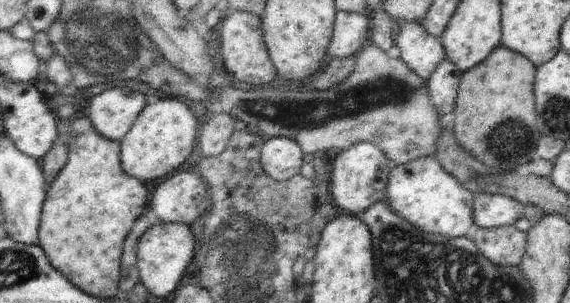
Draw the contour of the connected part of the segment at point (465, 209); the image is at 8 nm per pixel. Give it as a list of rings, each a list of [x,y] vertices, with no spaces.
[[[422,156],[405,164],[398,164],[389,173],[389,184],[384,200],[389,208],[429,234],[440,234],[452,239],[466,236],[474,223],[473,200],[476,194],[467,190],[440,165],[434,156]]]

